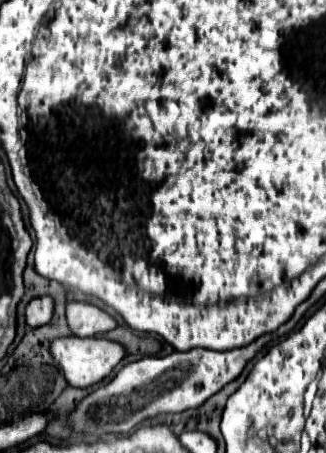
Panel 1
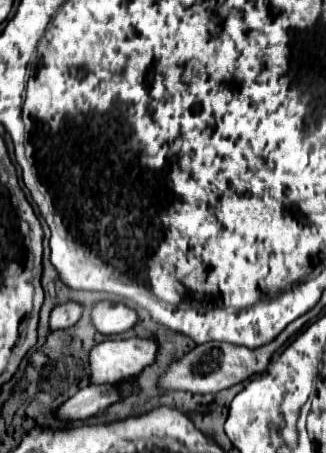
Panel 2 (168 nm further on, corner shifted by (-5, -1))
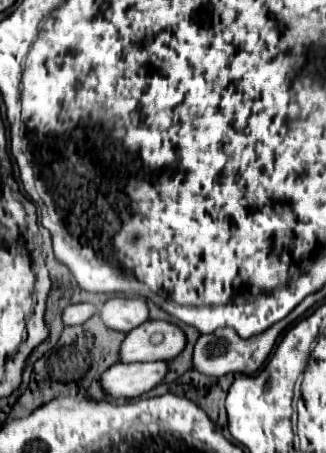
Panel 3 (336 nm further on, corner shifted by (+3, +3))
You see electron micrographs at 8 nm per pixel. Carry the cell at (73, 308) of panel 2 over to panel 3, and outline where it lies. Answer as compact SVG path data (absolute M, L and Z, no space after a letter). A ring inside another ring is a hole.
M72 304L68 308L64 308L62 312L62 322L64 326L76 326L76 324L84 324L92 314L96 314L98 308L94 304Z

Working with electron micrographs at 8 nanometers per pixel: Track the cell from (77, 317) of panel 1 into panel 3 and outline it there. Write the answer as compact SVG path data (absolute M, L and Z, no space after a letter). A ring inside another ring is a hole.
M112 298L100 306L100 318L112 330L130 332L148 320L148 306L140 298Z

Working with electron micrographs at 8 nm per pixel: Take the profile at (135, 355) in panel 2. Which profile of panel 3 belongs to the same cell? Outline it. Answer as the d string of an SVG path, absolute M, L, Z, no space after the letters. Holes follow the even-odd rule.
M148 320L126 334L118 350L118 362L158 362L176 358L186 344L184 332L162 320Z

